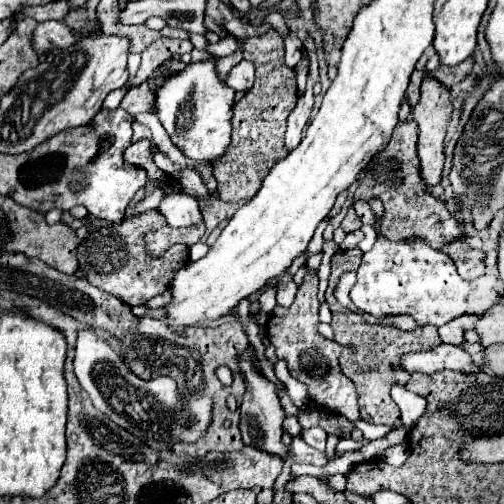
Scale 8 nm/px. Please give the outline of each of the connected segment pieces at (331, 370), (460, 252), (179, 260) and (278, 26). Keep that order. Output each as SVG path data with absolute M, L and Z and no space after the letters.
M305 266L305 278L297 290L295 302L289 308L279 306L279 304L275 306L275 310L267 322L267 338L275 346L277 356L287 362L289 374L307 386L309 400L315 406L327 410L329 414L339 414L339 416L349 418L351 422L357 422L357 420L361 420L361 412L357 406L355 384L341 372L341 366L339 366L339 356L345 348L341 344L321 336L315 328L317 320L319 320L317 286L319 286L317 272L309 270L309 266Z
M453 242L453 244L447 244L441 248L443 252L447 252L459 274L465 278L465 280L475 280L479 276L485 274L485 266L483 266L483 252L481 250L473 250L469 248L465 242Z
M147 210L137 216L123 218L117 224L107 224L91 230L89 236L79 242L79 250L77 250L79 268L85 272L89 284L113 296L119 296L123 302L133 306L145 304L151 298L163 294L169 288L177 268L183 268L189 260L189 248L185 244L173 244L159 258L149 256L145 248L145 232L157 230L165 224L167 222L159 210Z
M278 12L268 14L265 22L269 23L282 37L285 37L289 32L289 27L284 17Z

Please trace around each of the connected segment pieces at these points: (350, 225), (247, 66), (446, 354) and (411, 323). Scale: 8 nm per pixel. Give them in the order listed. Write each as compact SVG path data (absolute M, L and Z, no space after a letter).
M349 206L347 216L345 216L345 218L343 218L343 222L341 222L341 228L343 228L345 232L355 232L355 230L359 230L359 228L361 228L361 220L357 218L357 214L355 214L353 206Z
M241 60L227 76L227 86L231 86L237 92L247 92L253 86L255 80L255 68L251 62Z
M441 344L429 352L407 354L407 356L403 356L401 366L407 372L439 372L439 370L473 372L473 370L477 370L469 352L455 344Z
M398 315L398 316L386 316L385 318L381 319L382 322L387 324L392 324L397 328L409 328L409 330L413 330L415 328L415 320L411 318L409 315Z

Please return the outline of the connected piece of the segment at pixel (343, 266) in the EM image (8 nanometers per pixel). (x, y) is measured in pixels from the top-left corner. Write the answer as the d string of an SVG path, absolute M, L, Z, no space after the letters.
M351 248L351 250L339 250L333 260L331 260L331 280L329 280L329 288L325 292L325 298L329 302L329 306L339 306L339 304L333 304L335 302L335 288L337 288L337 282L339 278L345 274L345 272L355 272L361 264L361 248Z

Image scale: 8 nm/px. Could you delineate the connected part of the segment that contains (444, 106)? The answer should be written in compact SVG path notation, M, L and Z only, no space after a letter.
M425 74L423 84L421 84L421 100L413 108L411 116L413 116L415 124L419 126L417 154L419 154L419 160L421 160L423 180L429 188L439 184L439 180L441 180L443 162L445 162L445 144L443 142L445 142L445 134L447 134L447 124L451 122L451 114L453 114L453 102L451 102L449 88L445 88L443 84L437 84L437 80L433 80L433 76Z

